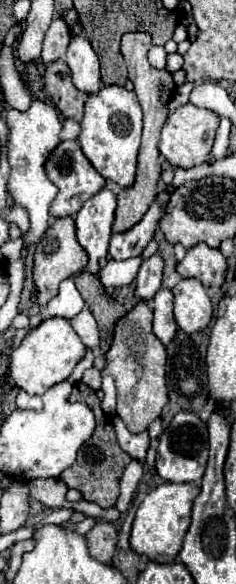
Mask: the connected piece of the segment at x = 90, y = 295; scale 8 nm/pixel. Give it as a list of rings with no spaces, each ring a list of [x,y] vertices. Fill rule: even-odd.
[[[82,272],[74,280],[76,280],[76,288],[78,288],[80,296],[84,298],[86,306],[90,308],[90,312],[94,314],[94,318],[98,322],[100,350],[102,350],[102,354],[106,354],[112,346],[114,326],[126,314],[126,310],[122,308],[122,304],[118,304],[114,298],[110,298],[106,294],[104,286],[100,284],[100,280],[94,274]]]

